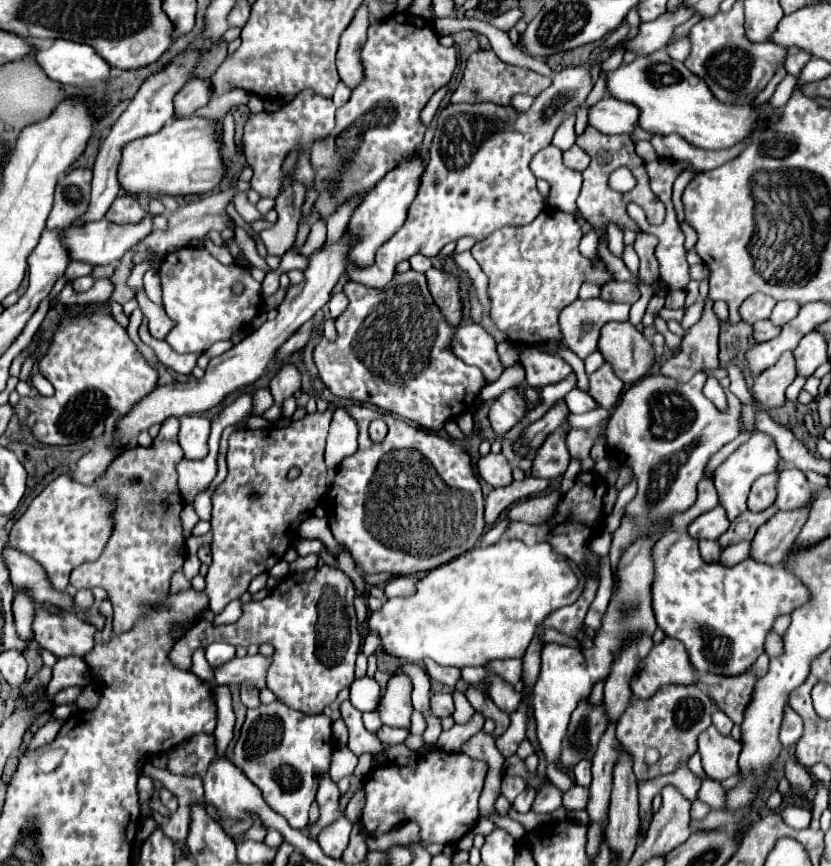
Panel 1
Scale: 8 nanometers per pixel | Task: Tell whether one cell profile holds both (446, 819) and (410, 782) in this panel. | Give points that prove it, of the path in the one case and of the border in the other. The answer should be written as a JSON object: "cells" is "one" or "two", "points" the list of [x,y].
{"cells":"one","points":[[431,803]]}

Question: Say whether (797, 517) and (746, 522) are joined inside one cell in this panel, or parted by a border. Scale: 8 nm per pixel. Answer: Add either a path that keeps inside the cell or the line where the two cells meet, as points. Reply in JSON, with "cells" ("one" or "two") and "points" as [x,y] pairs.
{"cells":"two","points":[[752,542],[753,537],[757,534],[757,529],[773,517],[778,510]]}

